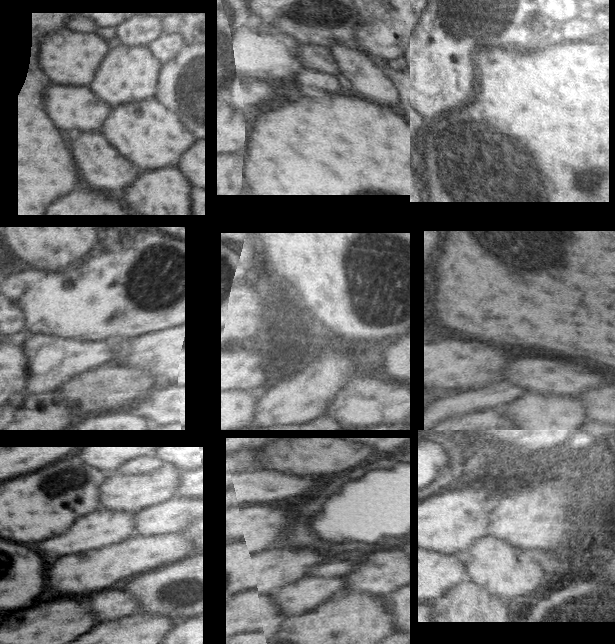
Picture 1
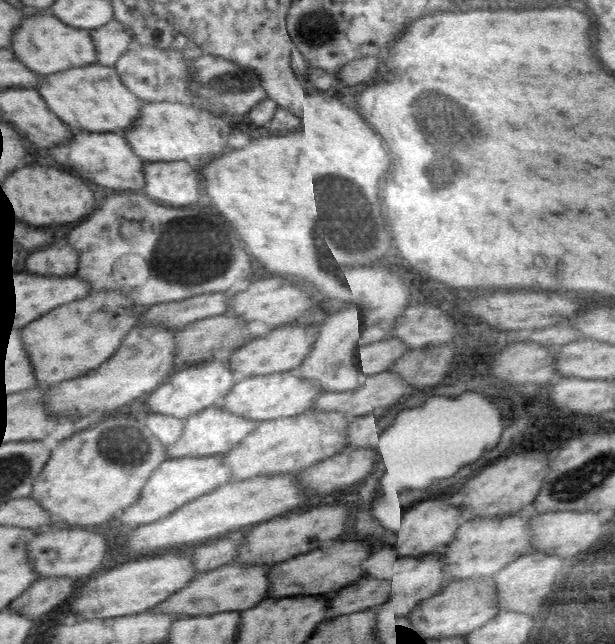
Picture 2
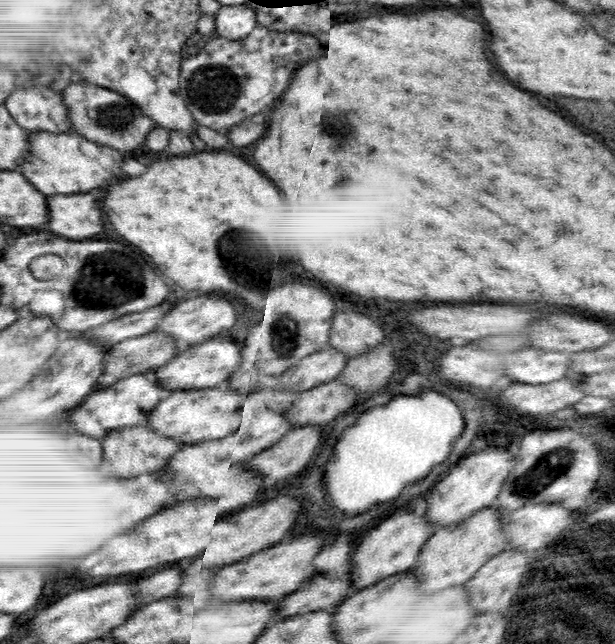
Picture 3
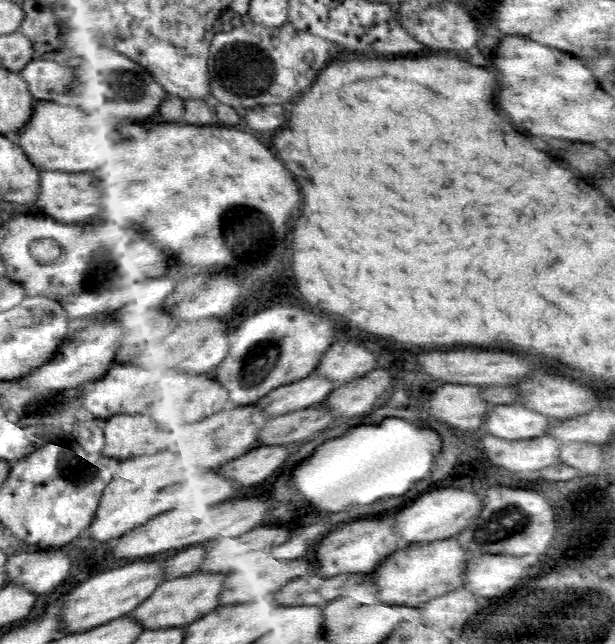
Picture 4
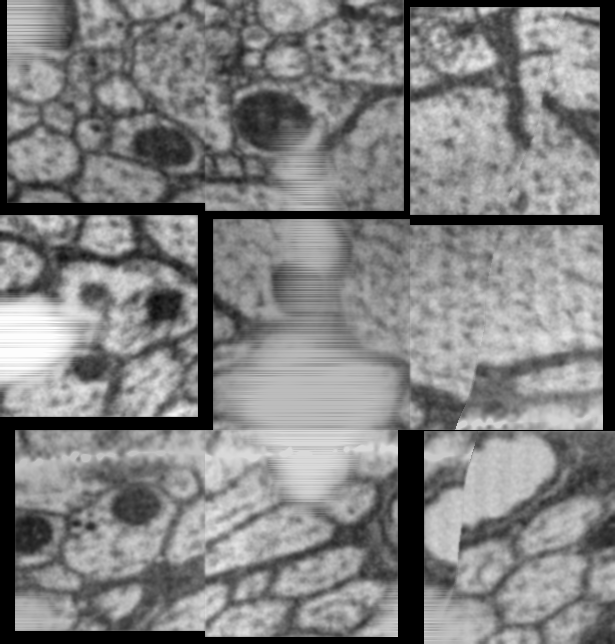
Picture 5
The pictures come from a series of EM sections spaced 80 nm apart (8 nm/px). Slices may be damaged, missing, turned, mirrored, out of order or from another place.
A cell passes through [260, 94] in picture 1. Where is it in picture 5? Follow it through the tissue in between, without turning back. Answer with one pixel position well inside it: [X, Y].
[110, 183]

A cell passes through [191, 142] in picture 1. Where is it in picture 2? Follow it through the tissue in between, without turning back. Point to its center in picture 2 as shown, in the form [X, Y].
[93, 100]

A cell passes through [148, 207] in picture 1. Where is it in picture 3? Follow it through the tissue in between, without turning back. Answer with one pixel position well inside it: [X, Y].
[10, 197]

